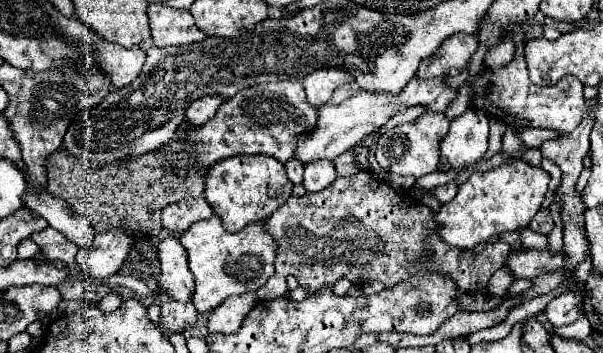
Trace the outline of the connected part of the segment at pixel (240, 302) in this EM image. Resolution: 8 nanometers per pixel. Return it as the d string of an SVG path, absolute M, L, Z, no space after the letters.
M247 292L241 296L229 296L219 308L209 316L209 332L237 332L241 320L257 304L257 292Z

